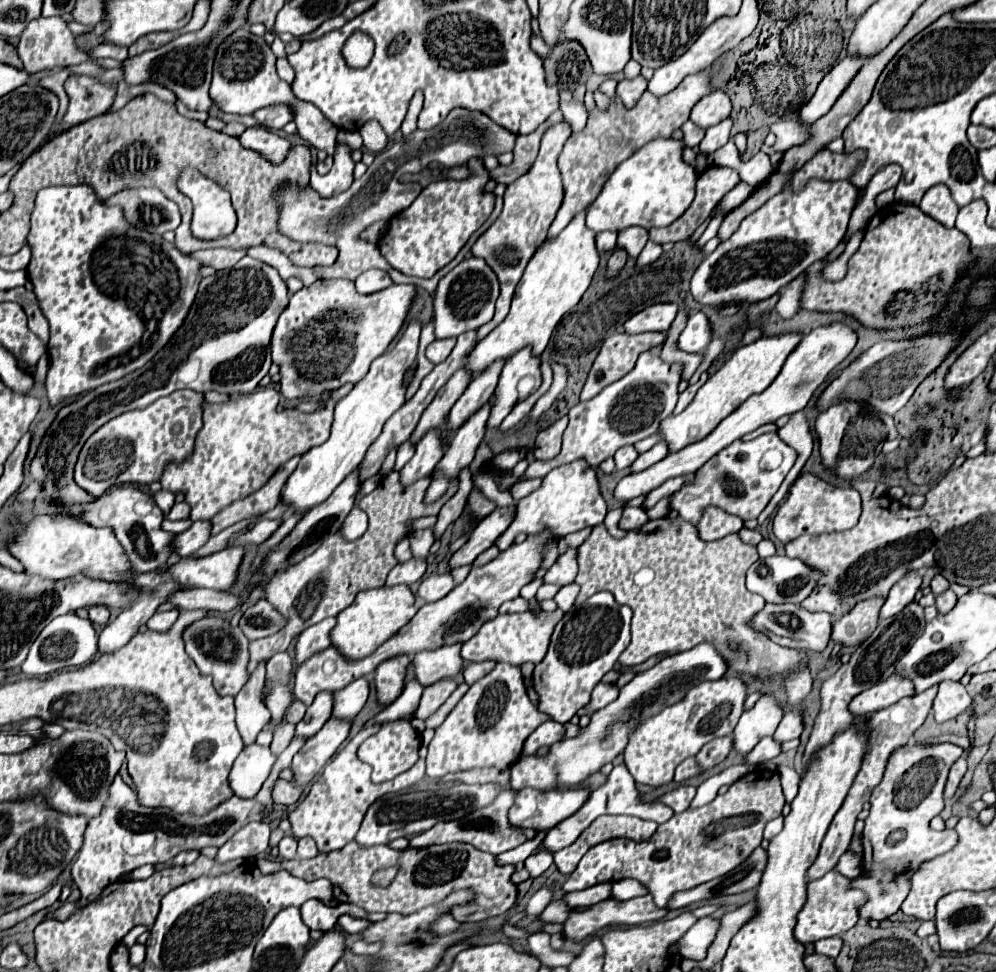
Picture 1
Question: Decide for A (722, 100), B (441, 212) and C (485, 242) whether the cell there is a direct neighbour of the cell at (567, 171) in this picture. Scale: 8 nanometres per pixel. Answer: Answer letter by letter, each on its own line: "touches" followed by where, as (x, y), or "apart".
A: touches (698, 101)
B: apart
C: touches (561, 184)

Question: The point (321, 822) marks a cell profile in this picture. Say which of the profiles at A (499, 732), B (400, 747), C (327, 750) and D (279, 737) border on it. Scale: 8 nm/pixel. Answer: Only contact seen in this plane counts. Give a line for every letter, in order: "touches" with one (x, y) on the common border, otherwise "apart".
A: touches (425, 767)
B: touches (369, 765)
C: touches (322, 768)
D: apart

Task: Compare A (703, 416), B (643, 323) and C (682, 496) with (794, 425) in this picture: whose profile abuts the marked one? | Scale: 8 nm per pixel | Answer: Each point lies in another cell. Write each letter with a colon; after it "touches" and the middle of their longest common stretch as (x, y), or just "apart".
A: apart
B: apart
C: touches (788, 470)

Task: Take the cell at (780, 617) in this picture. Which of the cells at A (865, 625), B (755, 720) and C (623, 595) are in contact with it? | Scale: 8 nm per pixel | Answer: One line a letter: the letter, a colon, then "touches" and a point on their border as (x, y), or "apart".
A: touches (831, 631)
B: apart
C: touches (770, 638)

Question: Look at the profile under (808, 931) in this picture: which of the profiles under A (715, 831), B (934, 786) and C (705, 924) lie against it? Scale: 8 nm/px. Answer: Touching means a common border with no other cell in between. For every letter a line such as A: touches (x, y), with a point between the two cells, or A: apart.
A: apart
B: touches (865, 897)
C: apart

